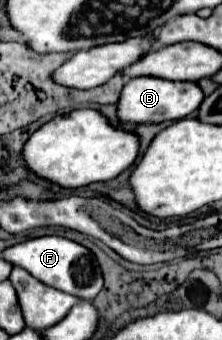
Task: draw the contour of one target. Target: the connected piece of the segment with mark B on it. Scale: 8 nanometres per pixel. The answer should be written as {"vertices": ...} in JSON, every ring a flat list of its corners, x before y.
{"vertices":[[132,78,132,80,126,80,126,86,122,88,116,108,118,108,120,124,162,124,162,122,174,122,190,116,200,106,202,100,204,100,204,94,196,82]]}

